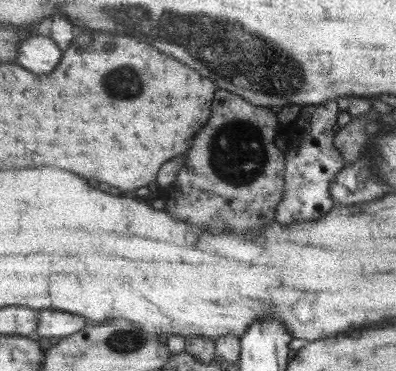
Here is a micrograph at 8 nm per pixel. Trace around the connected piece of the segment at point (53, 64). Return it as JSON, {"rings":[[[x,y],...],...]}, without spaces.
{"rings":[[[36,35],[21,41],[17,61],[34,73],[50,73],[58,67],[62,57],[64,51],[58,47],[55,39]]]}

